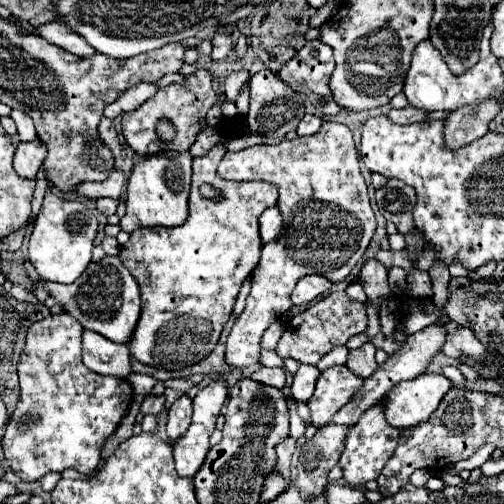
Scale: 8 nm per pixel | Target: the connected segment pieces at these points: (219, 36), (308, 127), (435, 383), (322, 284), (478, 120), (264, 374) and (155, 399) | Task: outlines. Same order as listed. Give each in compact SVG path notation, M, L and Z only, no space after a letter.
M216 32L214 40L212 40L212 46L214 46L214 50L212 50L212 54L210 54L212 60L224 60L224 58L228 58L228 54L230 54L232 48L234 48L230 36L226 36L226 34L222 34L222 32Z
M306 114L306 116L300 120L296 132L298 132L298 136L312 136L312 134L316 134L316 132L320 130L320 126L322 126L322 118L312 116L312 114Z
M420 374L414 380L404 380L386 392L386 420L398 428L412 428L420 422L426 422L438 408L444 394L452 388L452 382L444 374Z
M318 274L304 276L304 278L300 278L300 282L296 284L296 288L292 292L292 302L296 306L308 304L308 302L316 300L318 296L326 294L330 286L332 286L332 282L328 278L324 278L324 276L318 276Z
M496 102L464 106L444 118L444 144L448 150L458 150L488 132L488 124L500 112Z
M258 368L256 372L252 372L252 380L256 382L262 382L266 386L276 386L276 388L282 388L284 382L286 382L286 372L284 368Z
M146 396L140 406L140 412L142 412L142 416L158 414L162 410L162 406L164 406L164 396Z

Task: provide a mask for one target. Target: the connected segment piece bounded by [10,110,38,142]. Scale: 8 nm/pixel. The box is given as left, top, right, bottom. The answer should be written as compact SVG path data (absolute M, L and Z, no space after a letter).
M12 110L10 116L12 116L12 120L14 120L16 126L18 126L18 136L20 136L22 142L28 142L28 140L32 140L32 138L38 138L36 128L34 128L34 122L32 122L32 118L30 118L28 114L24 114L24 112L20 112L20 110Z

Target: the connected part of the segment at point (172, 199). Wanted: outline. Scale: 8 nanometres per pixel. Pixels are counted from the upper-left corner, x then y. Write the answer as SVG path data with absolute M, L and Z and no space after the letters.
M176 152L172 156L152 156L132 168L128 178L126 214L120 220L124 232L134 232L144 226L180 226L188 218L188 196L192 178L192 156L188 152Z

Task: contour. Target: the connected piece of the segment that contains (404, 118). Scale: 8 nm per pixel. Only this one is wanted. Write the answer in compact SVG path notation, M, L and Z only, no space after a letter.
M406 106L406 108L400 108L400 110L390 110L388 112L388 118L392 122L398 122L398 124L414 124L414 122L424 122L428 116L428 112L420 110L420 108L414 108L414 106Z

